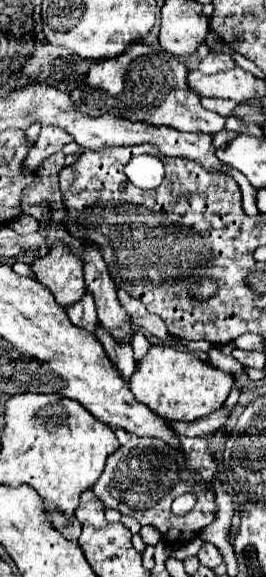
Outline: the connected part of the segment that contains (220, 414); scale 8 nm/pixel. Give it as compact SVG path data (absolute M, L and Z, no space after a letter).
M220 408L196 422L170 422L170 430L174 430L180 436L208 436L208 434L218 432L228 422L230 414L232 412Z

